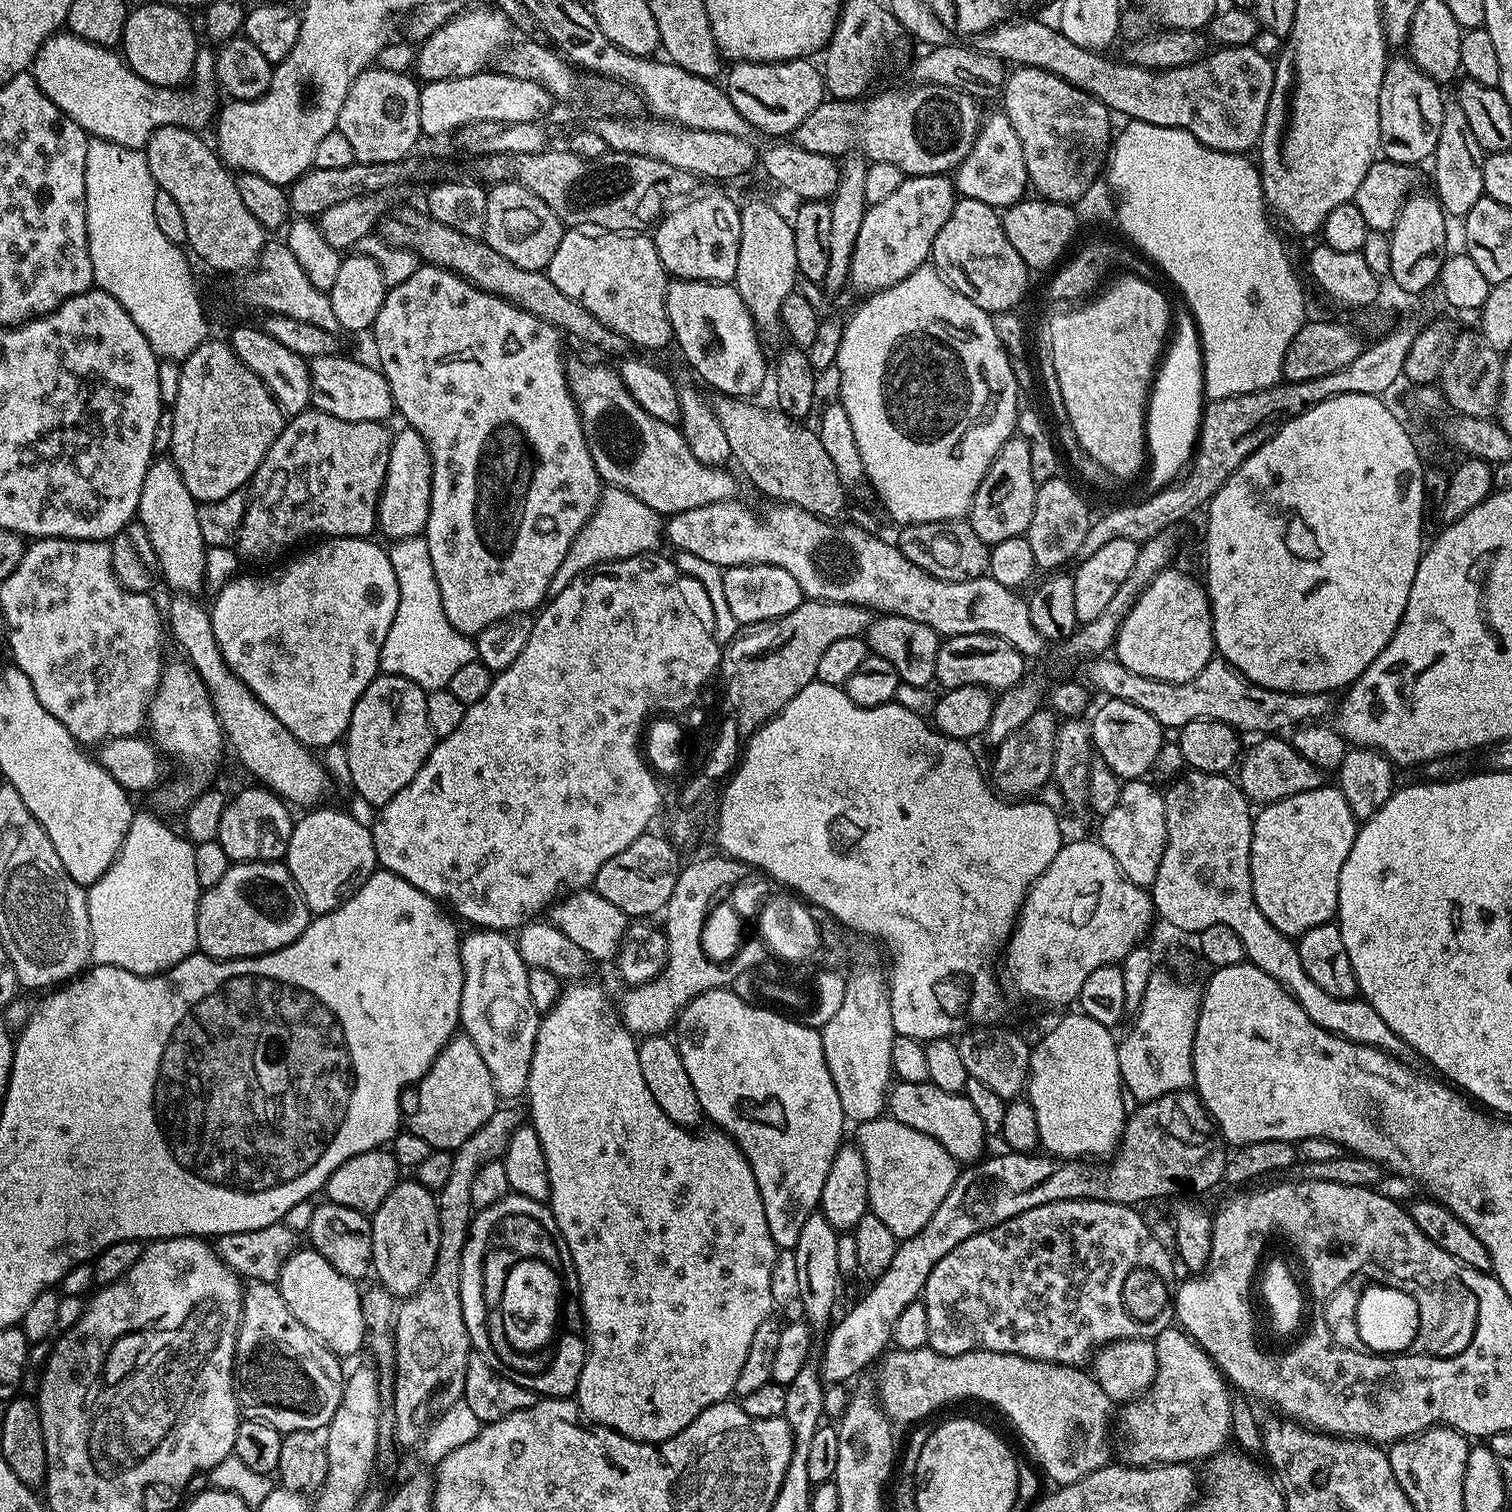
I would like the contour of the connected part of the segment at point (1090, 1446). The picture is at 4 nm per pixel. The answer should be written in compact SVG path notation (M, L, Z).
M925 1346L918 1350L896 1348L889 1351L879 1361L879 1368L878 1399L884 1413L893 1421L901 1420L907 1426L912 1426L943 1404L952 1404L955 1400L981 1400L984 1404L993 1404L1016 1427L1017 1434L1028 1443L1033 1458L1040 1463L1039 1471L1045 1477L1048 1475L1053 1485L1078 1482L1078 1478L1109 1463L1110 1421L1114 1416L1114 1402L1083 1367L1044 1364L1041 1360L1027 1360L1001 1352L967 1352L961 1356L943 1356Z

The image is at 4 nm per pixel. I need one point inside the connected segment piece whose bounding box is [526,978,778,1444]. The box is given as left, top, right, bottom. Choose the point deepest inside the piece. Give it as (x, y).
(666, 1226)

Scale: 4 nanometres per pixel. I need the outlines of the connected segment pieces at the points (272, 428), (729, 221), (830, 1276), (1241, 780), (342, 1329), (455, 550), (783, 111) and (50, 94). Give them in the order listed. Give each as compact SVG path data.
M209 338L202 346L198 346L198 350L194 350L194 354L182 361L178 398L170 406L170 411L174 416L170 458L176 463L178 474L182 474L186 490L190 490L190 494L198 502L221 500L226 498L226 494L241 491L251 481L262 458L266 458L270 446L274 446L286 423L284 413L276 405L276 399L270 394L262 378L258 378L258 374L254 374L240 361L227 339Z
M708 192L705 196L700 195L693 195L687 202L676 206L681 208L673 207L655 225L651 238L656 243L658 258L662 258L662 266L669 277L678 280L705 280L715 284L733 283L738 265L740 209L737 201L732 201L724 192Z
M814 1214L806 1218L794 1249L796 1255L796 1288L804 1310L804 1320L813 1329L827 1329L833 1323L832 1311L836 1308L836 1295L840 1292L842 1273L838 1266L838 1233L826 1218Z
M1268 734L1257 739L1260 741L1249 752L1247 749L1239 761L1238 783L1253 805L1273 804L1282 798L1302 794L1306 790L1325 787L1326 773L1318 766L1310 766L1310 762L1306 762L1306 758L1302 758L1302 754L1298 754L1298 750L1294 750L1294 746L1287 739L1280 739L1284 738L1276 734Z
M304 1246L293 1252L291 1258L282 1266L278 1287L286 1306L290 1306L290 1314L294 1314L294 1318L298 1318L298 1322L302 1322L302 1326L306 1326L306 1330L310 1330L310 1334L320 1339L335 1356L347 1358L354 1355L359 1348L365 1347L362 1302L360 1301L362 1292L357 1281L338 1274L330 1266L330 1262L326 1262L326 1258L322 1258L322 1254L318 1254L315 1248Z
M421 266L417 272L410 274L410 278L406 278L406 282L388 290L382 310L378 310L378 318L372 323L370 332L376 335L376 356L380 359L378 367L390 386L395 411L404 415L403 423L407 427L422 434L432 459L430 514L422 535L430 546L430 562L434 562L434 578L438 578L442 610L446 610L450 626L454 626L454 630L462 635L474 638L486 630L488 624L502 618L535 613L545 603L551 579L566 558L575 536L587 526L596 512L602 491L602 481L594 466L594 458L590 458L590 450L586 446L576 399L568 389L566 355L560 349L560 329L514 306L509 300L503 300L501 296L474 287L446 268Z
M808 58L783 60L777 64L742 60L731 65L726 91L734 110L750 122L757 133L769 132L772 138L795 133L796 127L824 103L824 73Z
M59 32L51 36L39 48L31 69L32 75L38 82L39 88L56 107L66 113L72 121L81 126L84 132L100 140L112 141L124 148L139 151L147 144L154 130L166 125L176 125L179 128L195 132L203 131L204 127L215 119L220 101L219 84L216 83L216 55L210 47L199 47L195 54L192 67L192 77L188 90L156 87L146 82L140 75L134 74L132 68L113 50L86 42L69 32Z

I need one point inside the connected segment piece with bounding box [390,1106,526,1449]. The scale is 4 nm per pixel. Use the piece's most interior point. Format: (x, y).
(432, 1348)

